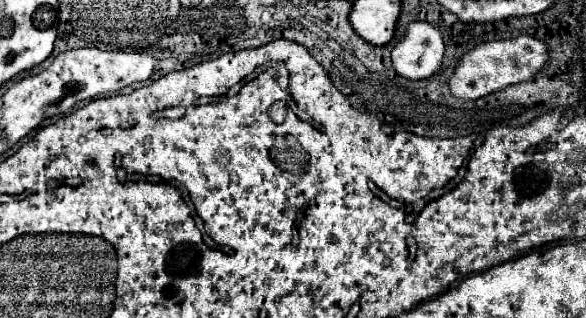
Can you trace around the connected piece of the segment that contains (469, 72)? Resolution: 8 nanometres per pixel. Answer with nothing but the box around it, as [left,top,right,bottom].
[449,34,549,100]

